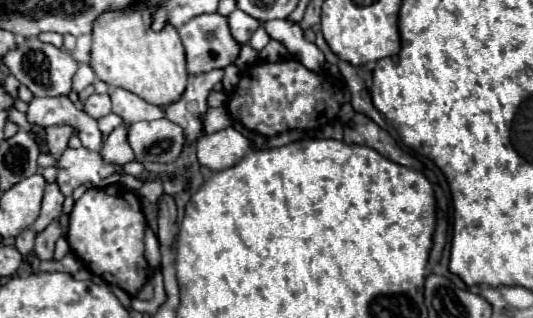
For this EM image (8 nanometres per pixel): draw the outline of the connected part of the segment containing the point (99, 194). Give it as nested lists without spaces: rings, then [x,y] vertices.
[[[120,183],[104,189],[92,187],[74,203],[68,225],[68,243],[94,275],[106,283],[118,285],[128,295],[136,295],[148,277],[148,263],[144,259],[144,229],[146,219],[140,201],[130,189]]]

